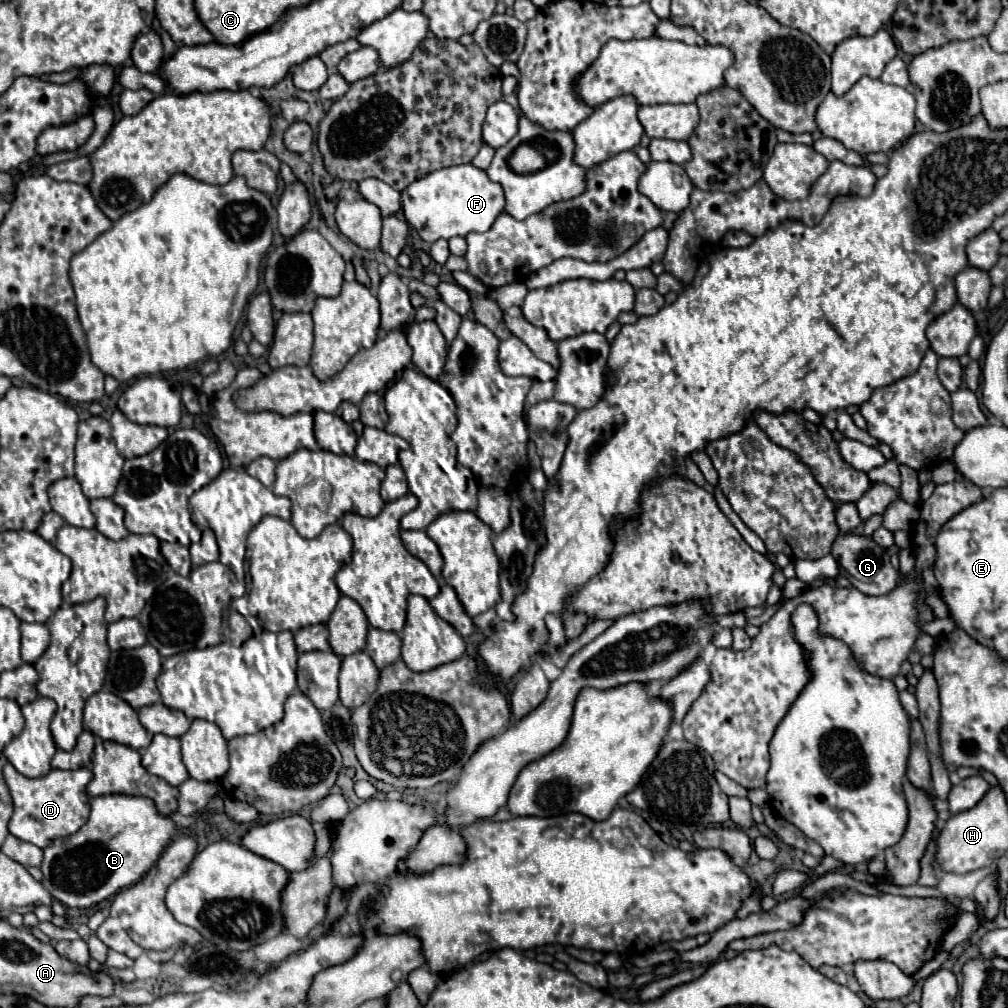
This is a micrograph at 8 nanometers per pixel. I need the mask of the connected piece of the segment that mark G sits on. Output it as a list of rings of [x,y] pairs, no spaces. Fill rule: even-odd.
[[[840,534],[832,546],[832,554],[836,556],[840,568],[844,568],[844,572],[840,574],[844,574],[864,594],[882,596],[894,590],[898,584],[898,572],[892,568],[888,554],[872,538],[864,538],[858,534]]]

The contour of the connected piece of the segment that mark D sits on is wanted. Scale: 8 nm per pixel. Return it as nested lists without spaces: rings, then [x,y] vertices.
[[[6,764],[4,778],[14,798],[14,814],[10,818],[8,830],[18,840],[44,848],[50,846],[52,840],[66,838],[86,824],[90,814],[90,798],[86,794],[86,786],[92,780],[92,772],[88,768],[50,770],[50,774],[42,778],[26,778],[12,764]]]

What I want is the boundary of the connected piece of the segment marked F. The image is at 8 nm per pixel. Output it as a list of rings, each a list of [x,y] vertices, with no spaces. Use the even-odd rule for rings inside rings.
[[[472,164],[450,166],[444,170],[430,172],[428,176],[410,184],[402,192],[402,208],[404,208],[406,220],[416,228],[416,232],[424,242],[436,242],[440,238],[448,240],[454,236],[466,236],[470,232],[486,232],[492,226],[492,222],[498,218],[498,214],[504,210],[504,190],[500,184],[492,182],[484,170]]]

